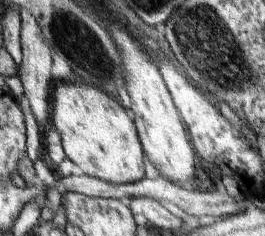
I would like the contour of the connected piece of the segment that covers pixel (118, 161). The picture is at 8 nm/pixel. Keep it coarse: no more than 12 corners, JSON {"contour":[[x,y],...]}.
{"contour":[[57,81],[66,157],[112,184],[144,179],[134,121],[95,85]]}

